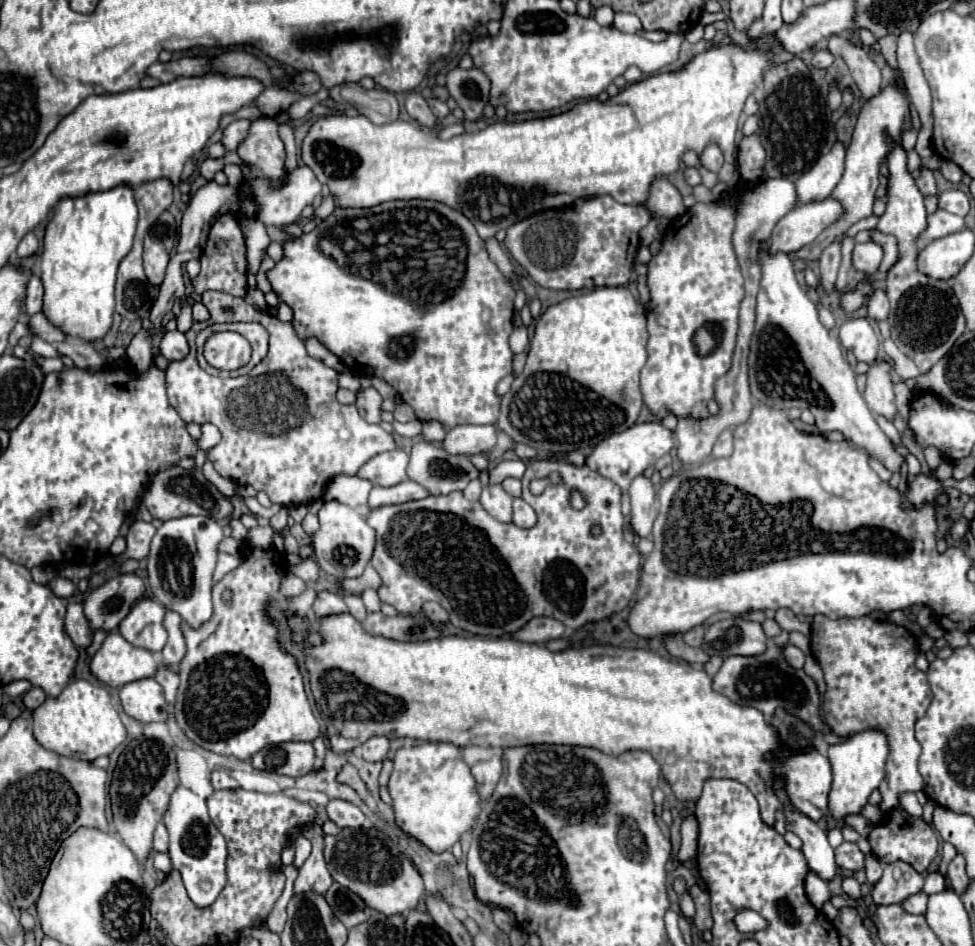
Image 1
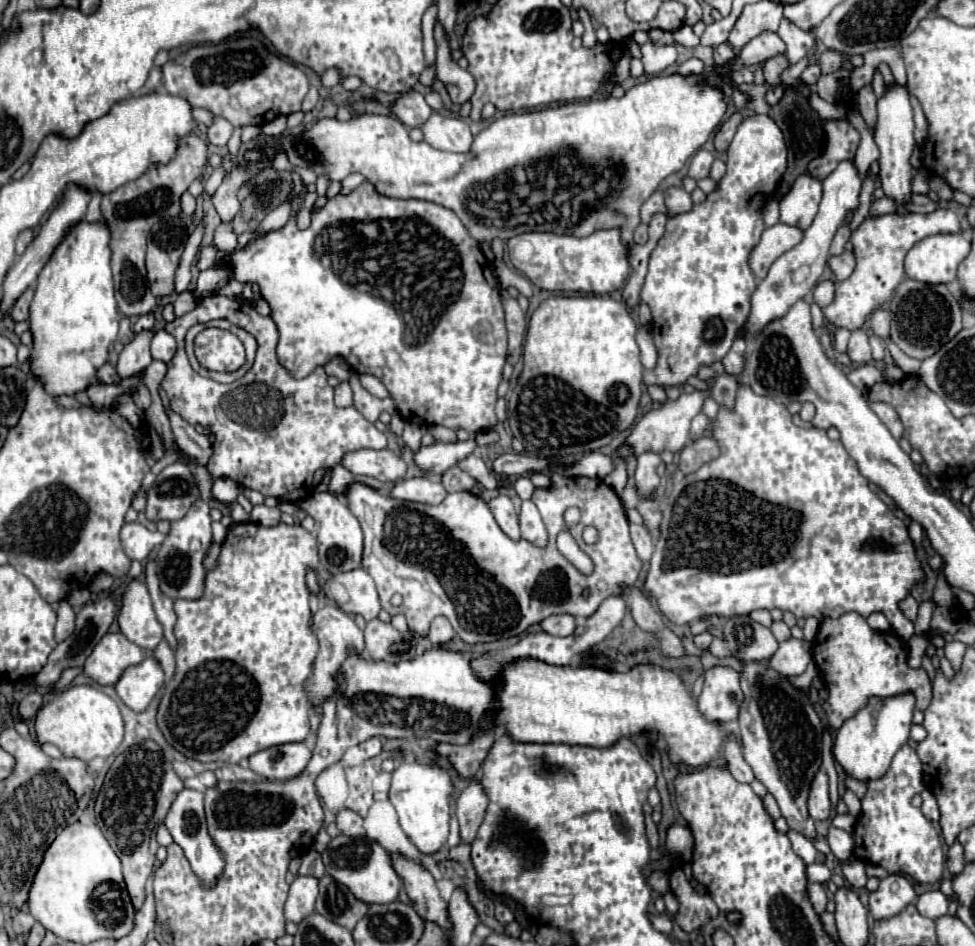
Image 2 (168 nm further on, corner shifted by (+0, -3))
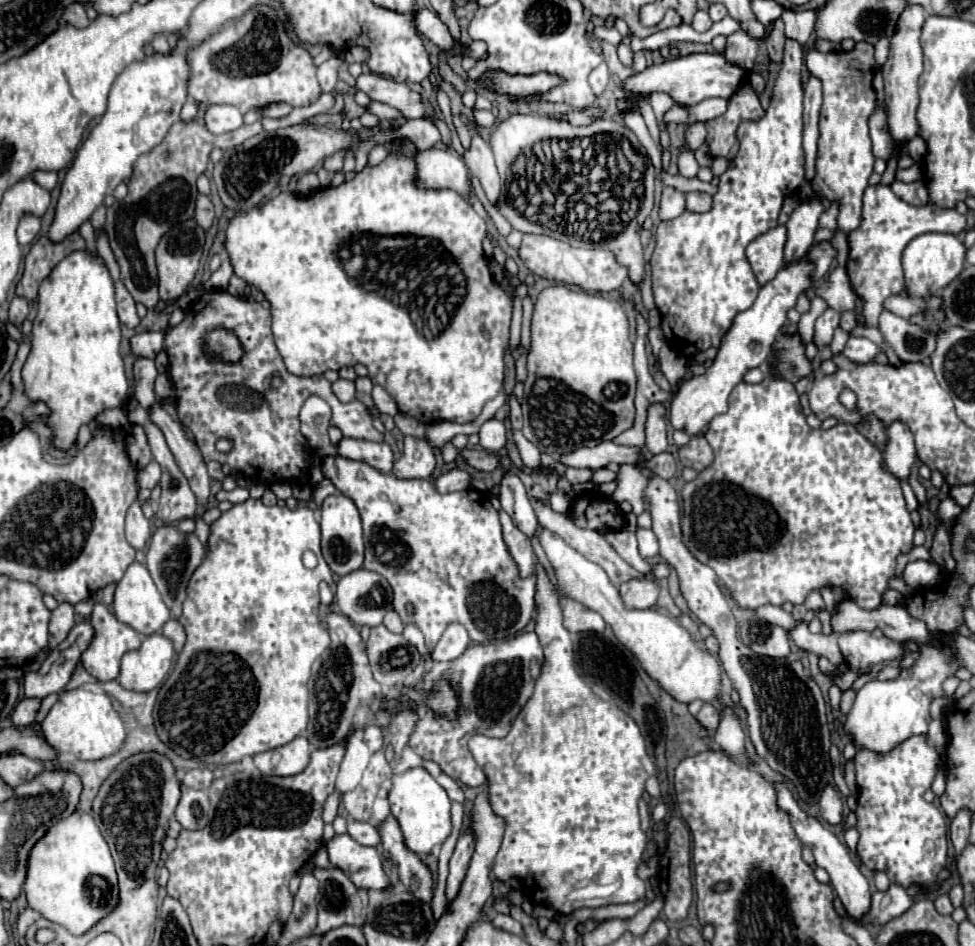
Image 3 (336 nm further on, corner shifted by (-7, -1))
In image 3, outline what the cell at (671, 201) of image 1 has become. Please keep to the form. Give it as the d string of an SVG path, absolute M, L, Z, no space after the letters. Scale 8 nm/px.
M687 193L687 209L695 213L705 213L713 205L713 197L707 193Z

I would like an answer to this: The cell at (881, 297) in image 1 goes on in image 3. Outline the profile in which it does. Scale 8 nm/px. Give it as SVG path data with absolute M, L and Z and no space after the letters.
M881 313L879 331L901 361L923 361L935 353L935 337L895 313Z

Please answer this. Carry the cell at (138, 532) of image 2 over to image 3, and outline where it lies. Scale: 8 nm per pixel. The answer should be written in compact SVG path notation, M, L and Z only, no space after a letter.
M135 499L133 505L127 509L125 535L127 535L127 541L133 545L133 549L143 549L151 537L151 525L141 511L139 499Z

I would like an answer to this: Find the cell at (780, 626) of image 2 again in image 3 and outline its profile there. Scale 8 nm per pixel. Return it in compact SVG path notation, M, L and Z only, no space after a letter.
M805 623L797 625L795 629L789 631L791 639L795 641L797 647L805 649L805 651L811 651L819 657L827 657L833 665L841 665L843 663L843 653L837 645L837 633L811 633L809 627Z

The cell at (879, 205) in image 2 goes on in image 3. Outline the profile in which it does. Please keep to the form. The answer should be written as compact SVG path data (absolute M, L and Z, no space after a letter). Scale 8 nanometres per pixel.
M893 181L891 189L897 197L901 197L903 201L911 203L911 205L927 205L929 197L927 197L927 185L923 181L913 181L913 183L901 183L901 181Z

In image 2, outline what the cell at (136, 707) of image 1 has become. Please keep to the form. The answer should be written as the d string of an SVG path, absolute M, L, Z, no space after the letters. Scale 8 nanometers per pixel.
M146 657L140 665L124 671L122 679L116 683L116 693L136 713L142 713L152 703L154 695L164 687L164 673L156 659Z

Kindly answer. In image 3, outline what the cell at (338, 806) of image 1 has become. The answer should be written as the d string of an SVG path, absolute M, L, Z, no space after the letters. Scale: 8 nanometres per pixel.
M349 821L349 835L361 843L361 845L369 845L369 847L377 847L381 843L379 831L371 825L371 823L361 823L361 821Z

